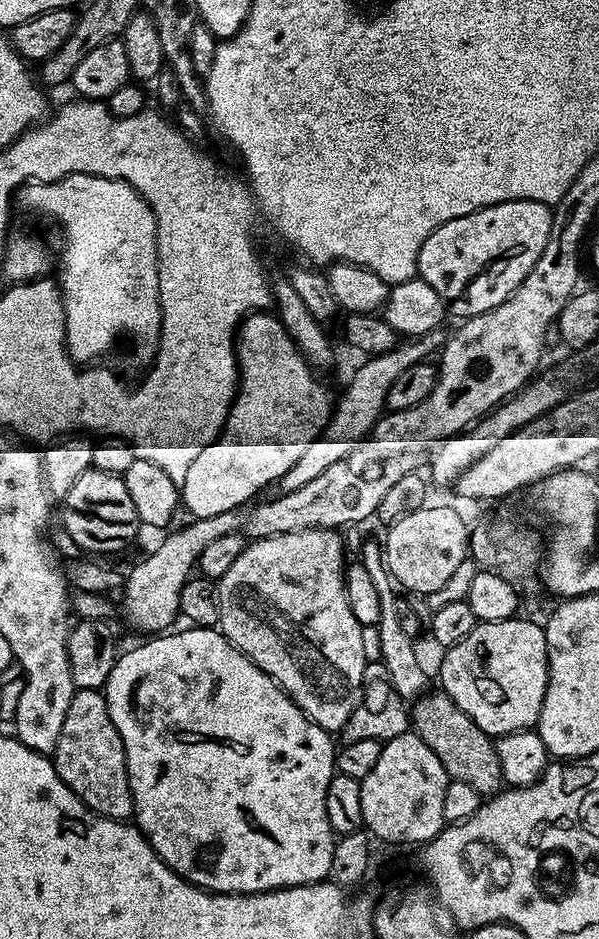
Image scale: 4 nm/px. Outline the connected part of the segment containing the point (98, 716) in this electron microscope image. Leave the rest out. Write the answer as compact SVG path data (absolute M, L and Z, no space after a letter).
M81 688L72 695L66 722L62 722L62 734L58 734L54 763L64 785L95 815L123 821L133 815L124 743L110 718L103 691Z

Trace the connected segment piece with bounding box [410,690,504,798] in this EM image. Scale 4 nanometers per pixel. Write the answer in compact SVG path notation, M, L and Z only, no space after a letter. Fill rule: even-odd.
M436 690L433 696L428 695L415 697L410 708L410 724L416 735L438 754L438 762L442 762L449 778L466 782L482 798L495 796L501 791L504 775L502 766L498 766L493 737L487 736L444 691Z

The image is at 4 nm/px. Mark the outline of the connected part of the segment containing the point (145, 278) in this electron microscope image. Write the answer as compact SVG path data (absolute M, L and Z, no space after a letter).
M70 174L61 180L53 180L50 184L38 184L29 182L19 189L18 200L25 204L32 212L41 212L44 216L53 216L64 227L64 249L60 252L60 297L64 300L64 343L69 356L73 361L88 360L84 362L96 362L103 354L109 365L117 366L123 360L132 360L132 364L141 370L147 369L156 359L156 349L160 343L160 283L158 282L157 258L156 258L156 215L152 208L142 199L125 180L114 178L102 178L90 174Z

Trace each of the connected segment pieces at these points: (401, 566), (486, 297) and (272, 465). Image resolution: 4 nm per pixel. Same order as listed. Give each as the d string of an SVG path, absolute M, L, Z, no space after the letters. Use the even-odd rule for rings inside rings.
M425 506L414 510L414 514L406 514L406 518L398 518L398 522L387 525L388 532L382 539L382 551L387 570L401 589L409 588L412 594L427 594L445 586L454 570L462 563L470 552L470 528L452 508L432 508Z
M507 200L489 208L480 208L474 214L466 214L462 218L454 218L426 242L422 242L422 250L418 254L419 279L426 281L444 300L447 311L459 318L477 316L483 312L494 310L502 302L510 298L510 294L530 274L530 270L538 262L542 250L546 250L546 238L550 238L553 209L542 202L533 200Z
M264 310L244 317L236 342L238 368L238 391L232 407L228 409L228 423L224 425L222 438L216 439L186 470L186 478L179 485L183 507L189 508L195 519L214 518L214 514L226 514L226 510L244 508L251 496L256 496L267 484L275 485L306 454L306 446L328 424L332 415L333 401L328 401L328 392L316 381L309 361L297 351L284 325L275 315L267 316Z

